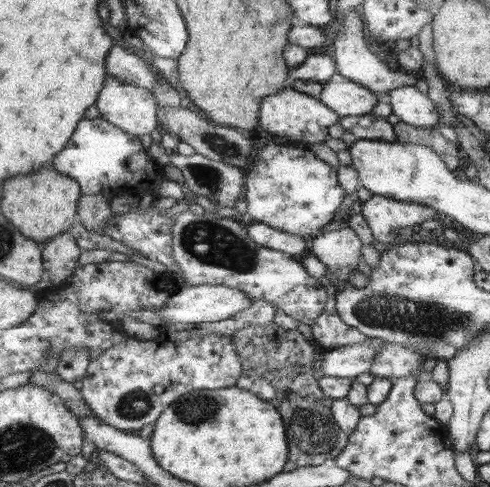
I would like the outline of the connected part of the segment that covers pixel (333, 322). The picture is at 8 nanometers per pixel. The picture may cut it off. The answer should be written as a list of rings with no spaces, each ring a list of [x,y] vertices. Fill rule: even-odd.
[[[337,309],[333,313],[324,310],[311,329],[314,341],[325,351],[338,349],[344,344],[354,344],[355,340],[362,342],[363,338],[368,339],[355,327],[348,325]]]

